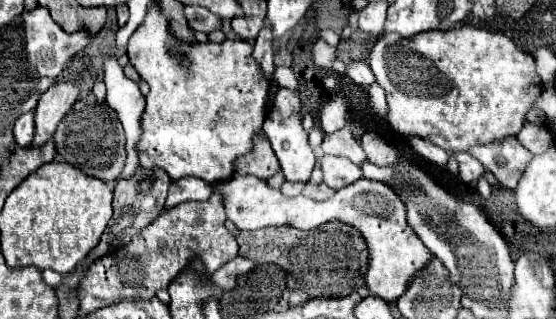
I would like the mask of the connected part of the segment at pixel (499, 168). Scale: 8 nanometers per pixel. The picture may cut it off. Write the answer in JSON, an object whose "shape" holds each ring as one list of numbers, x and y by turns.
{"shape":[[506,136,486,146,472,146,468,152,508,190,516,190,518,180,532,160,532,152,528,152,514,136]]}

